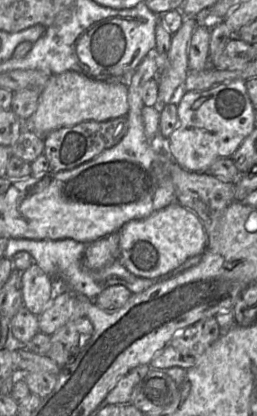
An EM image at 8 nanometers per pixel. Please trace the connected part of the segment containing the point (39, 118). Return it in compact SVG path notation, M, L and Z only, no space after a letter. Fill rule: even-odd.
M75 71L50 76L38 99L34 114L23 121L25 129L45 137L51 131L83 121L107 121L126 116L129 111L127 77L97 80Z

